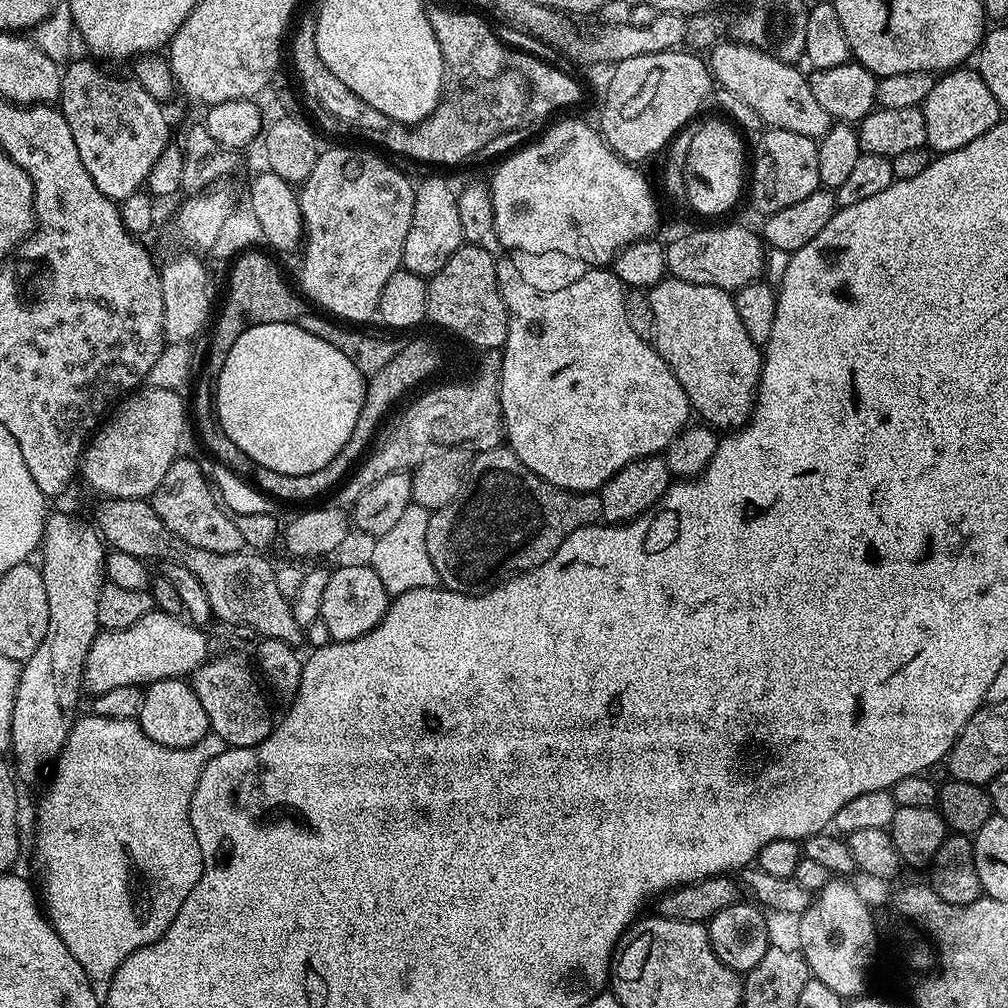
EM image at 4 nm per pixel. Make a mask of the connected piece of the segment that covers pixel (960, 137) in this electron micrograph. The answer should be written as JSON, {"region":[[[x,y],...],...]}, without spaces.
{"region":[[[961,66],[951,69],[937,79],[924,99],[922,105],[926,118],[927,147],[933,153],[953,152],[986,134],[986,130],[1000,123],[1002,113],[994,94],[990,94],[990,86],[981,78],[979,71],[972,66]]]}

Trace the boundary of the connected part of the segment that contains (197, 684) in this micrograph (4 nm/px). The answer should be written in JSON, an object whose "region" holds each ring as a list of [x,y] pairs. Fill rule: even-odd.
{"region":[[[228,652],[225,656],[213,655],[192,673],[190,683],[194,694],[198,694],[198,702],[202,702],[202,710],[206,710],[210,731],[226,741],[228,747],[252,748],[256,744],[261,744],[271,734],[274,716],[272,720],[268,700],[264,697],[265,689],[249,657],[247,660],[236,652]]]}

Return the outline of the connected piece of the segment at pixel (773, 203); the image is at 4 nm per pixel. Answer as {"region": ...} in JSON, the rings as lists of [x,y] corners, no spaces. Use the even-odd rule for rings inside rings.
{"region":[[[768,128],[761,138],[756,152],[760,157],[750,164],[750,192],[752,188],[752,204],[767,218],[786,206],[794,206],[794,202],[802,202],[802,198],[821,191],[818,178],[818,143],[806,138],[806,134],[794,134],[794,130]]]}

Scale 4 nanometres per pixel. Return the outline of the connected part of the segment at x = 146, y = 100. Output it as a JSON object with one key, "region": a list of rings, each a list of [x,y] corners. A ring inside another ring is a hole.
{"region":[[[91,59],[76,60],[63,69],[60,78],[60,99],[58,107],[70,126],[70,134],[74,134],[74,146],[78,146],[78,158],[82,158],[82,166],[86,166],[86,174],[94,178],[94,186],[102,190],[106,198],[123,202],[135,192],[145,187],[154,162],[166,150],[170,143],[168,137],[168,120],[164,117],[161,101],[150,98],[142,86],[138,86],[135,78],[123,80],[120,76],[107,76]]]}

